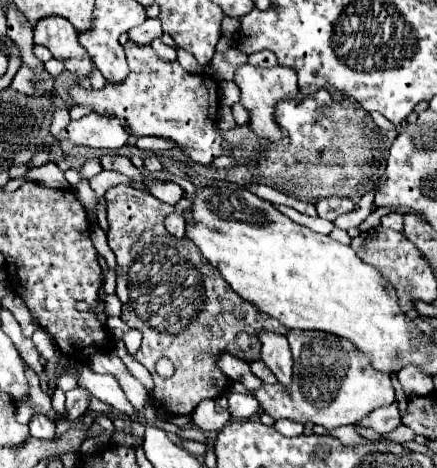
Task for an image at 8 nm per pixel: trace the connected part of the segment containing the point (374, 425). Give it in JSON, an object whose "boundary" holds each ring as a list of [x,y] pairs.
{"boundary":[[[397,401],[391,403],[389,407],[379,407],[375,411],[371,411],[369,415],[365,415],[363,419],[359,419],[355,423],[357,427],[369,427],[377,433],[389,433],[395,427],[401,425],[401,417],[399,417],[399,409],[397,409]]]}

